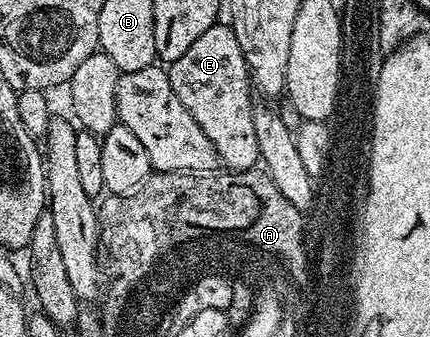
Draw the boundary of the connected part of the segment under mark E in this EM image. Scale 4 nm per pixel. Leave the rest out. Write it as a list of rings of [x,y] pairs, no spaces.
[[[218,24],[207,28],[179,60],[169,67],[171,88],[183,102],[183,107],[211,140],[220,161],[233,172],[250,171],[258,165],[261,153],[259,140],[255,137],[254,89],[251,87],[249,65],[239,40],[235,40],[232,25]]]

